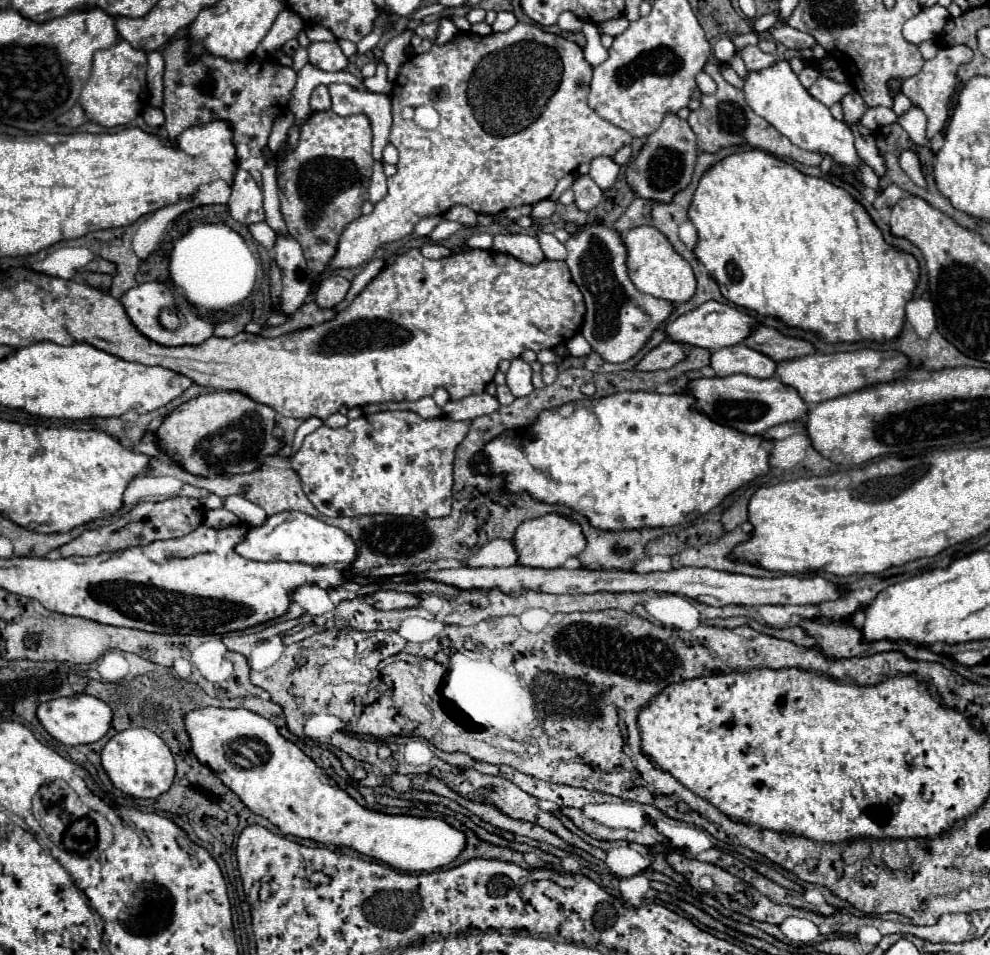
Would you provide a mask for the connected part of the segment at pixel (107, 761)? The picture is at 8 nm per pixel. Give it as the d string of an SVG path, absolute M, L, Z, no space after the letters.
M126 729L116 733L102 749L102 767L110 781L126 795L156 799L170 789L176 775L174 757L168 745L150 729Z

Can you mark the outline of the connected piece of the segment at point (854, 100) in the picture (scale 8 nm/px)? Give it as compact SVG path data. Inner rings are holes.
M850 91L846 97L842 97L840 103L842 103L842 109L844 109L844 123L860 121L864 111L868 109L858 91Z

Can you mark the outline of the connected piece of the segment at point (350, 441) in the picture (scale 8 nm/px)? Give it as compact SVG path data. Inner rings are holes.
M382 411L352 419L346 427L332 429L322 425L310 433L290 467L300 475L306 497L326 517L356 515L412 515L418 519L446 517L452 503L454 451L470 429L470 421L450 421L450 417L424 419L414 411Z

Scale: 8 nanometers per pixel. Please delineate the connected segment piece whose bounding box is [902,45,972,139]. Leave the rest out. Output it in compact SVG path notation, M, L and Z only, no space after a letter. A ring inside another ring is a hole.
M952 45L952 47L940 49L934 59L926 61L924 67L920 69L920 73L902 81L902 93L906 97L910 97L912 103L916 107L920 107L928 117L928 129L926 129L928 139L932 139L938 131L944 129L944 125L948 121L948 101L950 101L950 95L955 94L956 83L958 83L956 69L958 69L958 65L968 63L970 59L972 59L972 49L968 45Z

